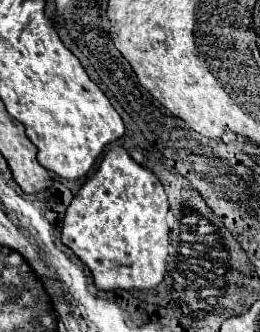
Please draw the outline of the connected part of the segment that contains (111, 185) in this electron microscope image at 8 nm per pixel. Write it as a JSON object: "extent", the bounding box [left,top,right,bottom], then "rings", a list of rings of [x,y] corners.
{"extent":[63,147,167,291],"rings":[[[113,147],[105,153],[99,169],[71,201],[63,219],[63,245],[67,245],[93,273],[95,287],[101,291],[111,289],[155,289],[167,273],[167,193],[161,181],[145,167],[135,163],[123,147]]]}

